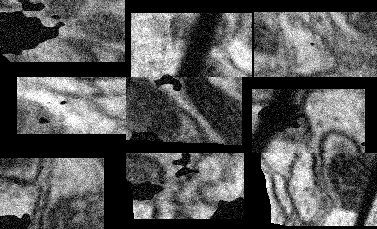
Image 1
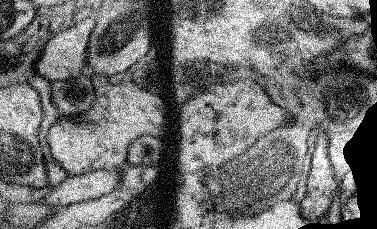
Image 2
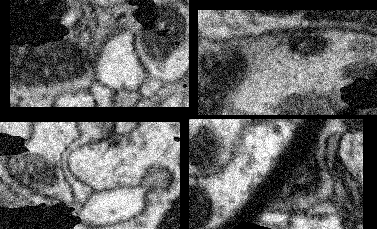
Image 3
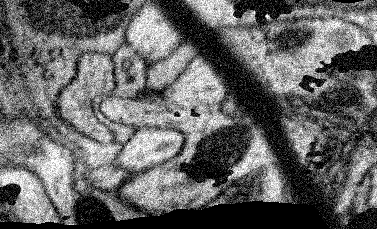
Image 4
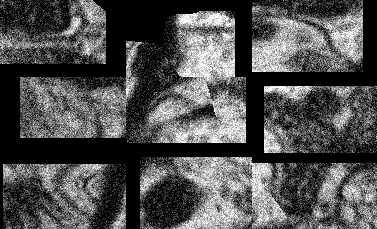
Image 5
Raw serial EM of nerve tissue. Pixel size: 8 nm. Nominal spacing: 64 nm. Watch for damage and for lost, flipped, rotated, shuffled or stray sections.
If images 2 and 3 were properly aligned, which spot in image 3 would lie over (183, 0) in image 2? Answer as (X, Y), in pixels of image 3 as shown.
(287, 36)

